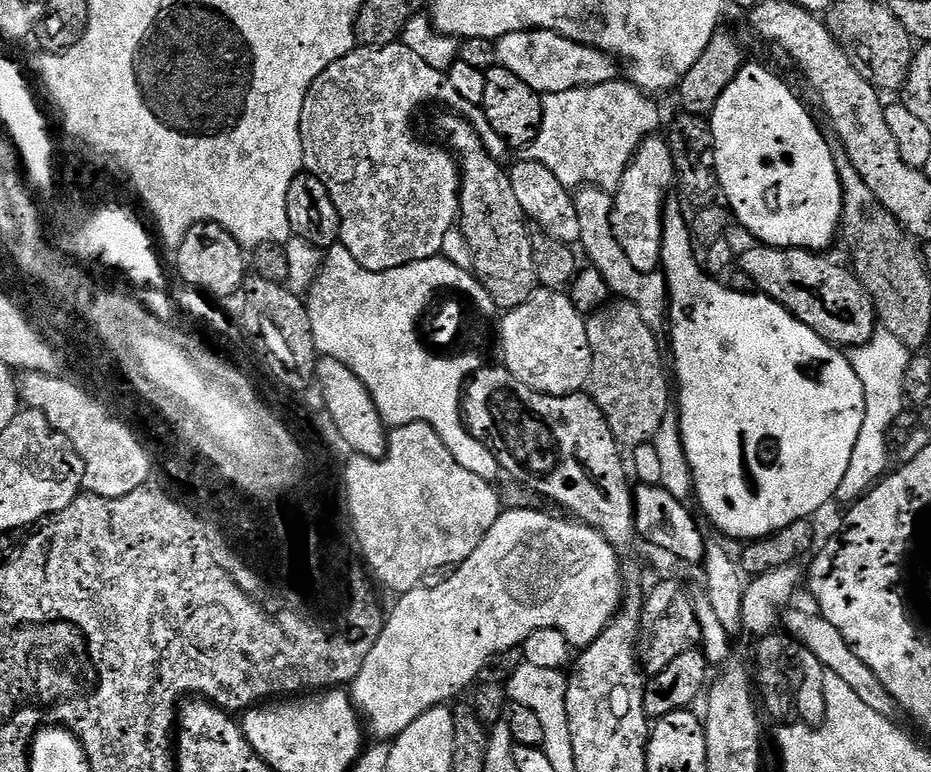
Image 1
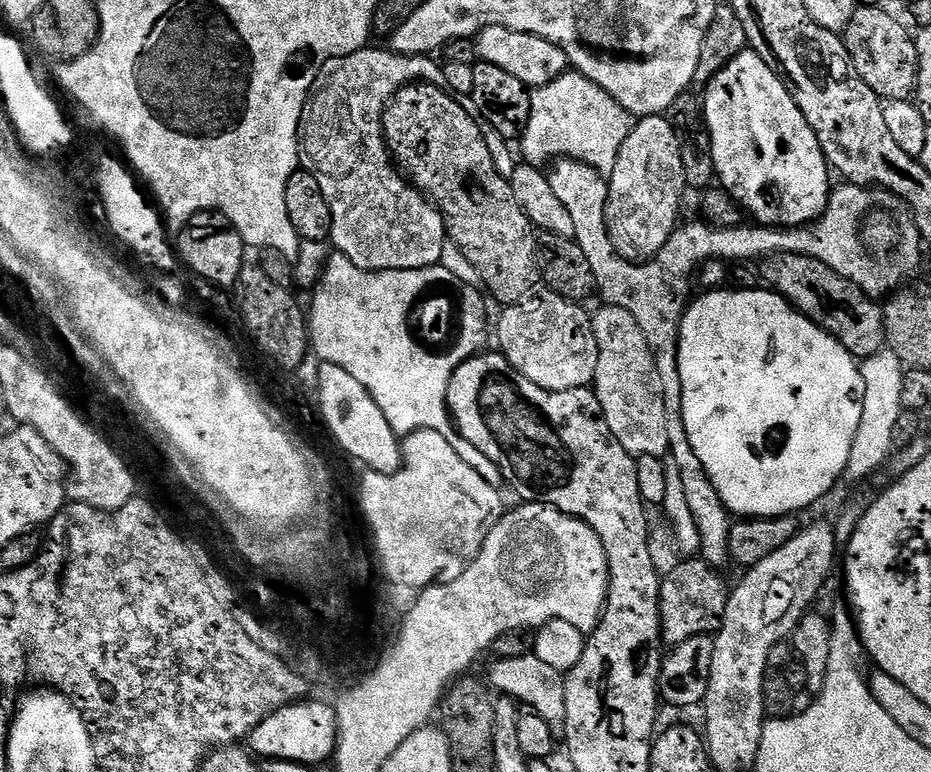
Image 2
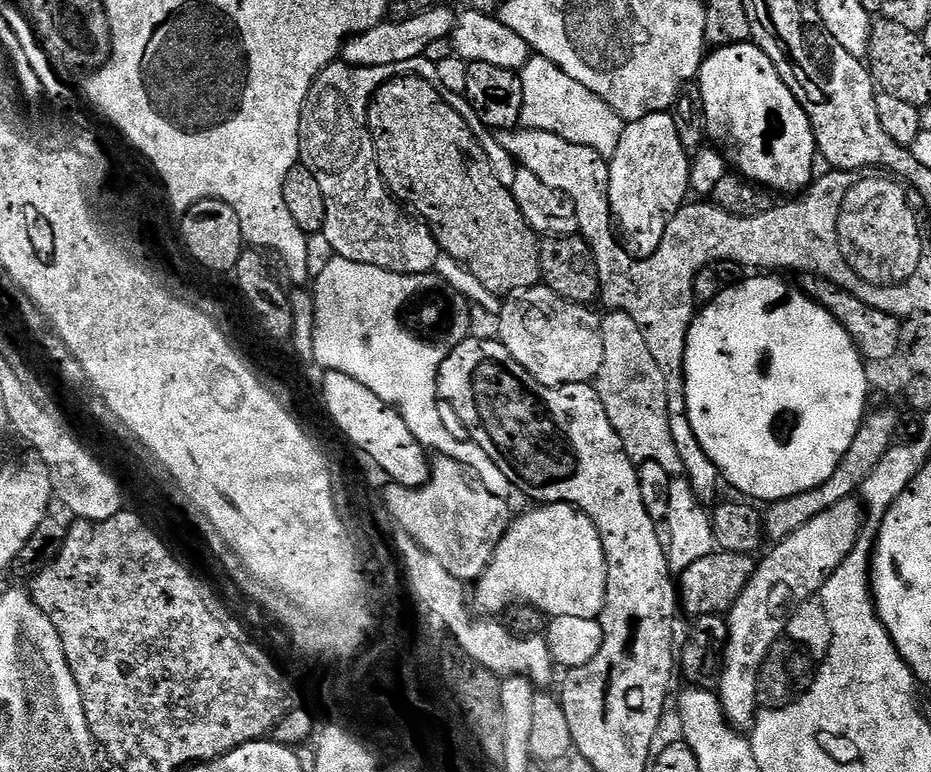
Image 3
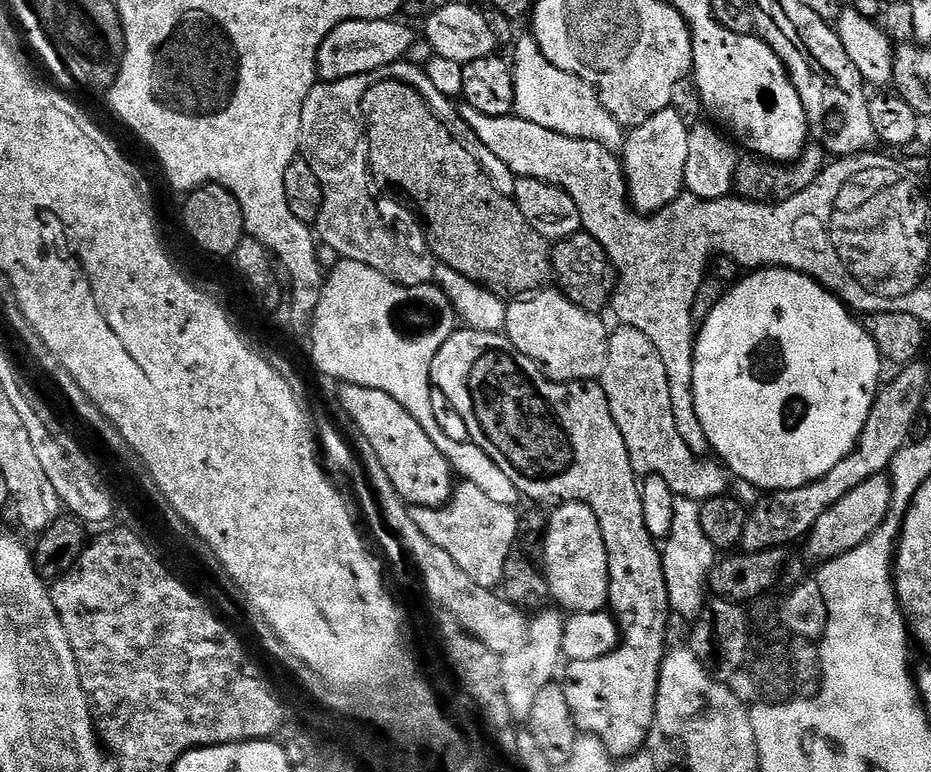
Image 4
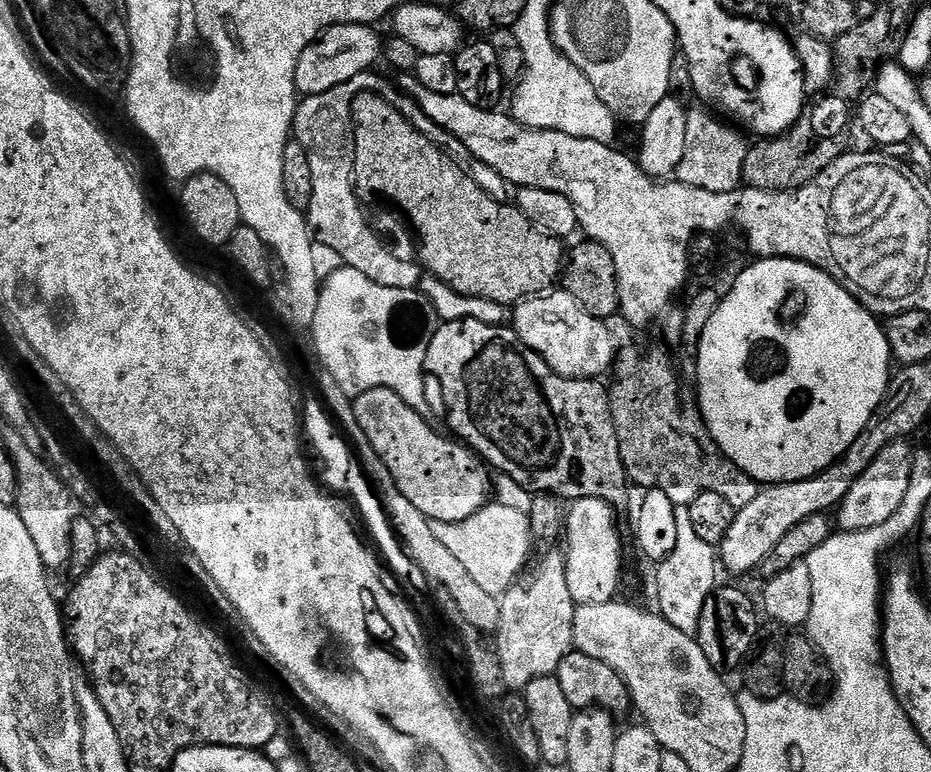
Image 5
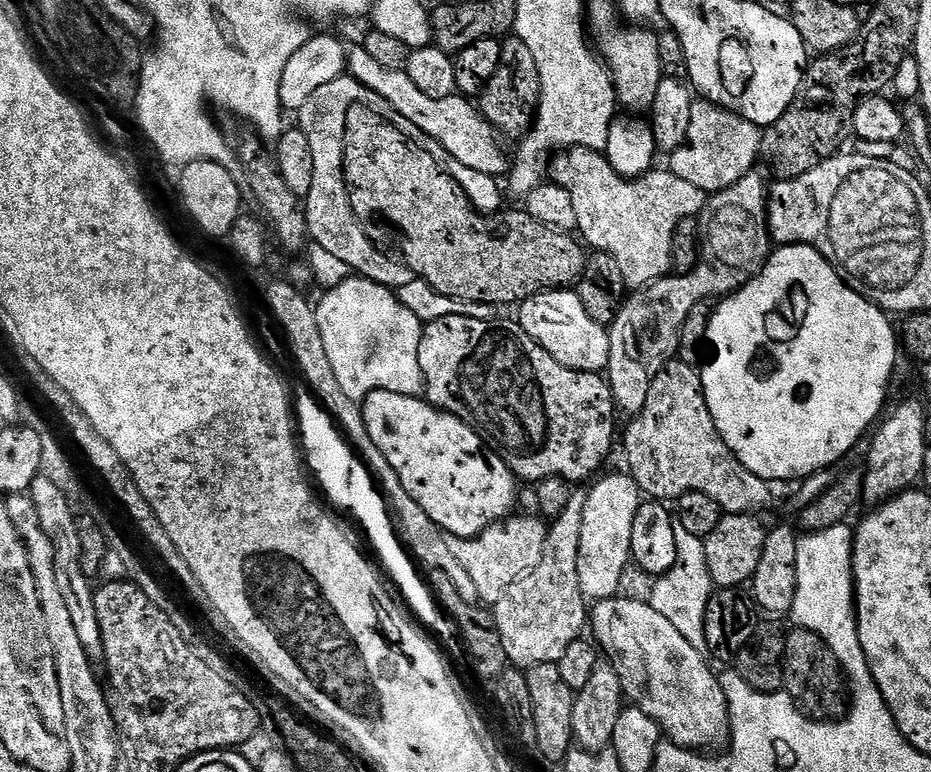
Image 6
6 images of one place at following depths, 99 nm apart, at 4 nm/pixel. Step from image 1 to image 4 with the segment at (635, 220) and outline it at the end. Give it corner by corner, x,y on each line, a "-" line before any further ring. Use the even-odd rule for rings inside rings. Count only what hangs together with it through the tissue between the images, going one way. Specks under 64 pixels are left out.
670,107
654,114
642,126
631,129
627,133
622,149
622,163
624,166
624,180
628,184
628,199
635,211
641,214
663,213
670,202
674,202
685,191
686,157
690,151
689,128
678,118
675,108

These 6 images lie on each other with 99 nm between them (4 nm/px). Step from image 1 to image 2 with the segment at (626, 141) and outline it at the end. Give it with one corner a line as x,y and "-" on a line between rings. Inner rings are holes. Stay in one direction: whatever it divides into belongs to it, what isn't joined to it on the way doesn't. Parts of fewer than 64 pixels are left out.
569,70
532,92
530,122
523,136
519,137
518,145
524,151
523,159
533,166
544,166
563,158
582,160
594,170
610,174
633,123
634,117
614,102
606,90
590,82
590,78
582,73

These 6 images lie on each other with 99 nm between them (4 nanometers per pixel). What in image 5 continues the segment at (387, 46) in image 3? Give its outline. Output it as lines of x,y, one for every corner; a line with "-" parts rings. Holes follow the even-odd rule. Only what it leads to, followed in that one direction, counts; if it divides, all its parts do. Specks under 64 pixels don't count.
336,24
327,28
313,44
306,46
302,58
298,58
298,70
294,70
296,91
301,97
326,94
350,78
375,69
382,56
382,39
375,27
366,24

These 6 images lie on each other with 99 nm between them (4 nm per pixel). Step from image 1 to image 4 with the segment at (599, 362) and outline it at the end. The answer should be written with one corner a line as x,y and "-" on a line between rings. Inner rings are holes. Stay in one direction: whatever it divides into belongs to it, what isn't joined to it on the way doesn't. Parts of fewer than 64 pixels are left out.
623,326
617,327
617,332
613,331
608,338
606,363
602,368
602,374
598,378
598,383
602,386
602,390
606,394
606,398
610,402
610,414
614,418
615,425
618,426
619,433
622,434
623,442
626,444
627,453
630,455
630,466
636,471
637,477
647,478
650,476
660,476
662,482
666,482
666,486
670,486
673,496
683,498
685,500
695,500
703,502
712,496
723,496
729,491
728,480
725,469
719,463
711,464
710,461
704,460
703,455
694,453
690,450
690,446
682,438
682,434
678,434
678,426
674,426
674,410
670,407
666,397
670,394
670,382
666,374
666,365
662,362
662,358
658,354
658,350
654,350
654,342
650,342
650,338
646,338
646,334
642,334
642,330
634,330

